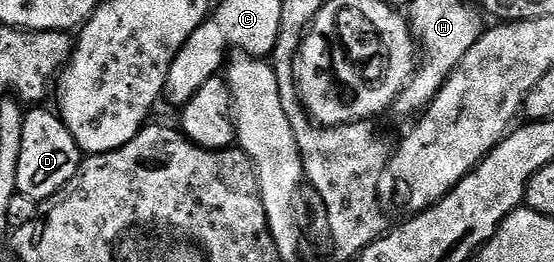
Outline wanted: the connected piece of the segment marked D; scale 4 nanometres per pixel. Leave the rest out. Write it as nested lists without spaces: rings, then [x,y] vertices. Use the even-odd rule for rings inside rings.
[[[34,107],[31,108],[34,110],[26,113],[24,139],[20,139],[20,163],[16,171],[16,183],[18,192],[36,199],[39,203],[46,203],[57,198],[77,178],[84,154],[78,148],[76,139],[72,139],[72,131],[68,131],[57,112],[50,110],[49,113],[42,108],[46,107]]]

